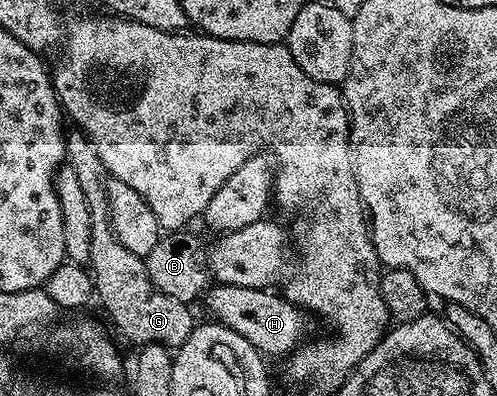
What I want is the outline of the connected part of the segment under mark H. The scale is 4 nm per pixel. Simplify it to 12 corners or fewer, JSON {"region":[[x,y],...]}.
{"region":[[214,284],[211,319],[282,360],[303,345],[307,315],[270,288]]}

